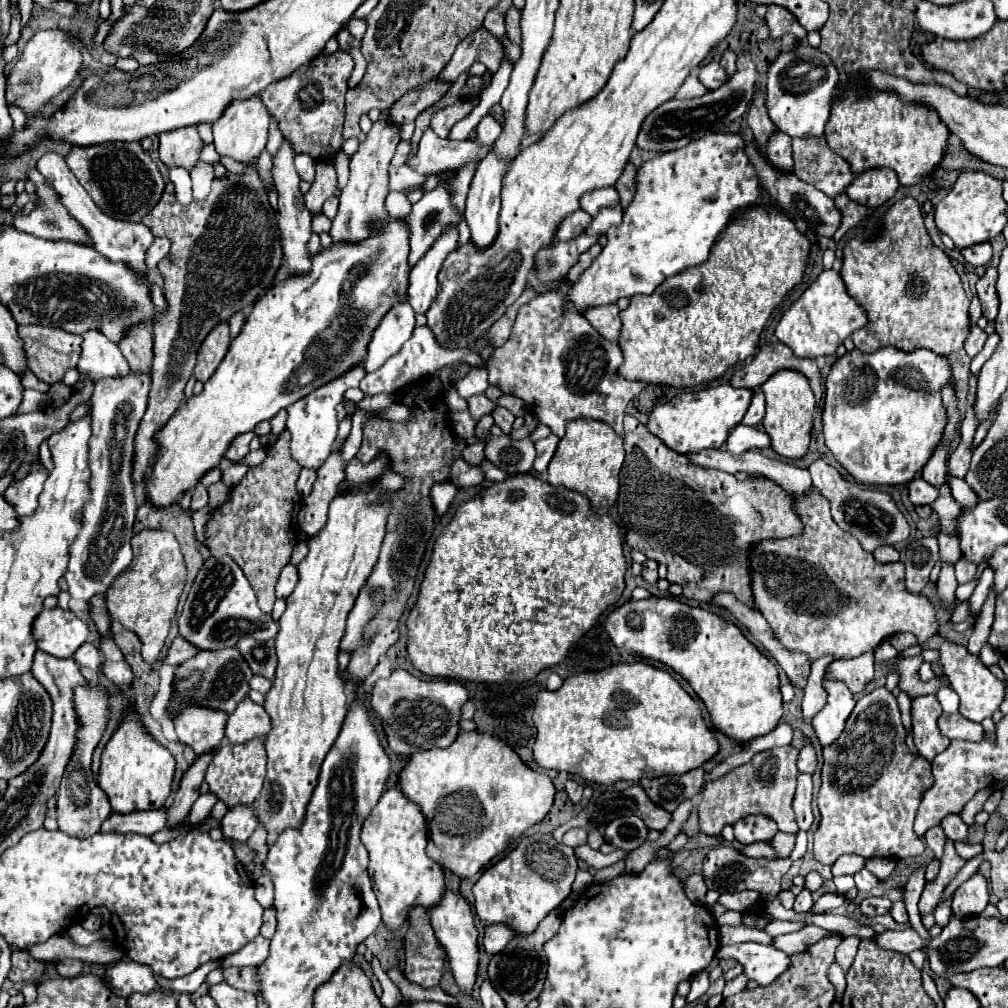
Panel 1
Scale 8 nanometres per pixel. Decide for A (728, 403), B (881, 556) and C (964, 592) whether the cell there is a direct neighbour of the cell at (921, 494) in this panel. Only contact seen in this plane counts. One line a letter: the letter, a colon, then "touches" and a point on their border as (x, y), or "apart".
A: apart
B: apart
C: apart

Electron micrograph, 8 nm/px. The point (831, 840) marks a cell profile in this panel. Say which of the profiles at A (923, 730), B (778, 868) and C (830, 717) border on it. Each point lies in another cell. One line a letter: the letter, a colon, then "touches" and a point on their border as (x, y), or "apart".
A: touches (924, 758)
B: apart
C: touches (844, 725)

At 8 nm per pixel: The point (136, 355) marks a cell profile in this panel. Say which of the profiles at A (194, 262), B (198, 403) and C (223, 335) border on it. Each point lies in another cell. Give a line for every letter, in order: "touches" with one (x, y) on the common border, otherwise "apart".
A: touches (152, 349)
B: apart
C: apart

